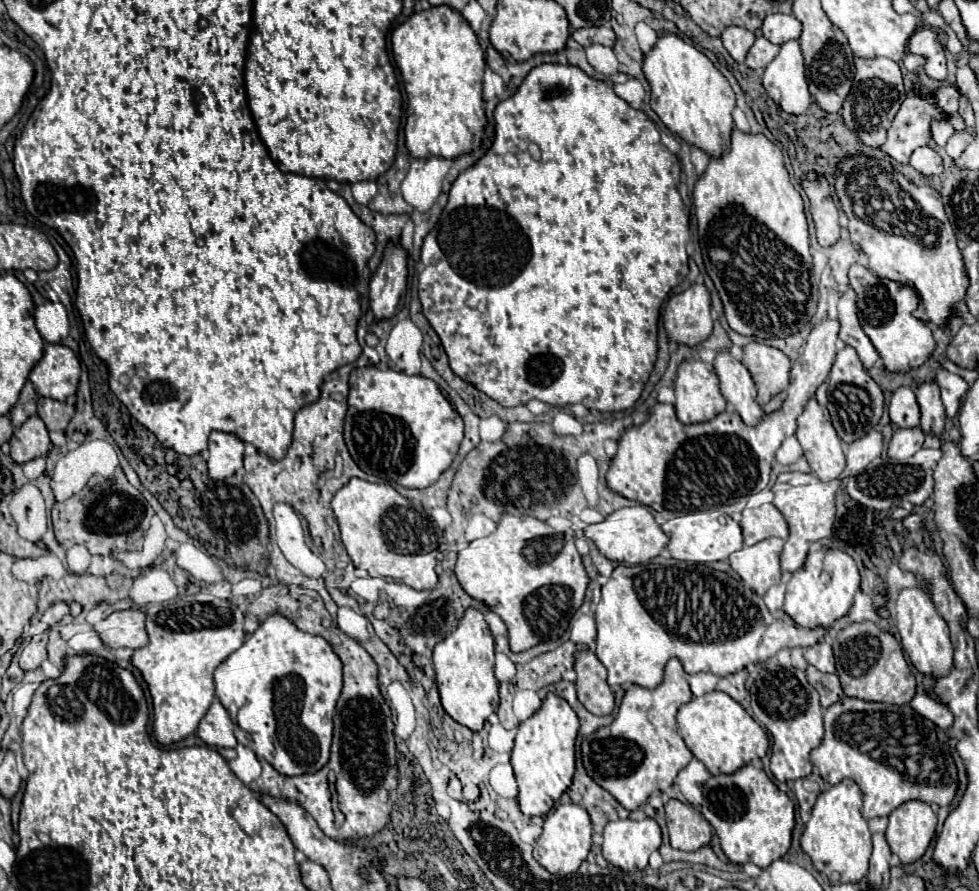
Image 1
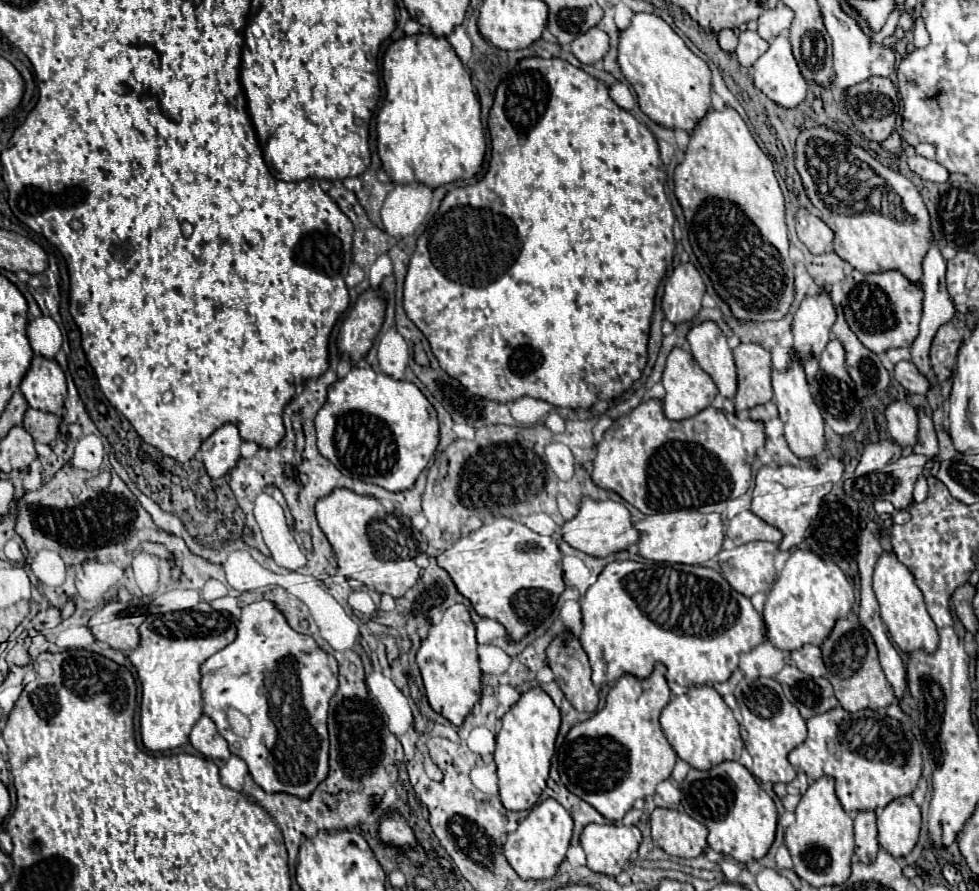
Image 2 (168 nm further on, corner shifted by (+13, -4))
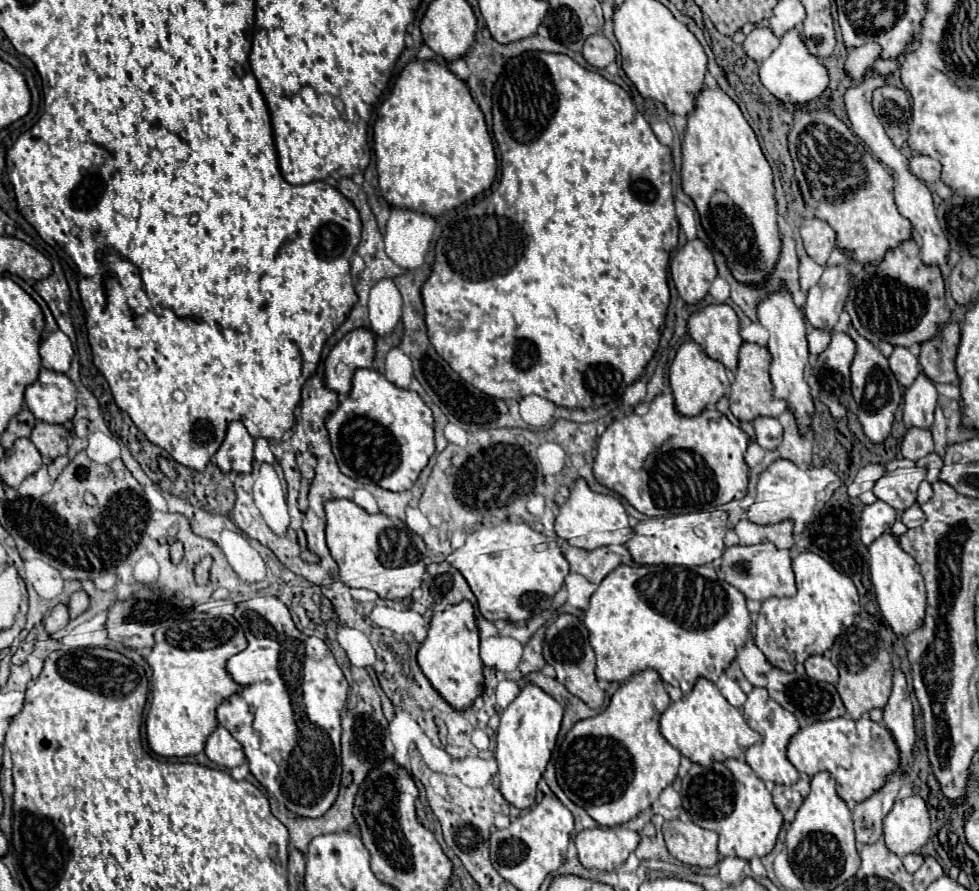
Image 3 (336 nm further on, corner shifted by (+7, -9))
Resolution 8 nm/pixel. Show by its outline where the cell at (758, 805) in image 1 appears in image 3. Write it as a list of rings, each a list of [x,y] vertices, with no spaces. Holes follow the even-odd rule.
[[[730,758],[726,762],[714,762],[712,766],[692,764],[690,772],[682,778],[682,806],[686,812],[690,812],[690,820],[694,824],[718,832],[718,852],[722,856],[738,856],[742,860],[764,858],[772,852],[778,832],[782,828],[782,816],[772,802],[772,794],[766,790],[764,782],[752,772],[752,768],[742,760]]]

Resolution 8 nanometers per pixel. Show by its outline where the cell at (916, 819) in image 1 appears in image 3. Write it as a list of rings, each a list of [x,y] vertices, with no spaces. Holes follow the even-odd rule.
[[[908,796],[904,800],[894,802],[894,808],[888,812],[884,818],[884,840],[886,848],[894,852],[896,856],[906,856],[906,854],[916,854],[930,836],[930,816],[926,810],[926,804],[920,796]]]

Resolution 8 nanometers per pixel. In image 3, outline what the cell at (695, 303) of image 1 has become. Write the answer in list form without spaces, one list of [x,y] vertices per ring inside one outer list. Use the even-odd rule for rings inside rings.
[[[700,240],[686,242],[670,264],[674,286],[686,304],[698,304],[716,278],[714,258]]]

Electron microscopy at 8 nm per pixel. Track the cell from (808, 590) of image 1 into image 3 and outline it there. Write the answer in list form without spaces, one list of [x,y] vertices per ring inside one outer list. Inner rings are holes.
[[[802,552],[792,560],[798,592],[790,598],[768,598],[756,620],[756,646],[764,656],[784,672],[792,672],[796,662],[812,654],[824,654],[832,648],[836,636],[844,632],[860,612],[858,590],[854,582],[840,574],[832,564],[814,552]]]

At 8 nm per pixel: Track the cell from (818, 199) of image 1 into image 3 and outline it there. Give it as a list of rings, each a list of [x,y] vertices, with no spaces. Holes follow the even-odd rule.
[[[808,218],[800,226],[800,236],[804,240],[806,252],[822,266],[826,266],[828,254],[836,246],[836,232],[832,226],[818,218]]]

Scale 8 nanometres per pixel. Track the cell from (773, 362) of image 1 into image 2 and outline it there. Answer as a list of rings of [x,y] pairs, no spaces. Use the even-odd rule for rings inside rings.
[[[740,343],[734,349],[734,361],[738,373],[738,391],[734,395],[736,411],[752,409],[772,401],[770,353],[762,345]]]

